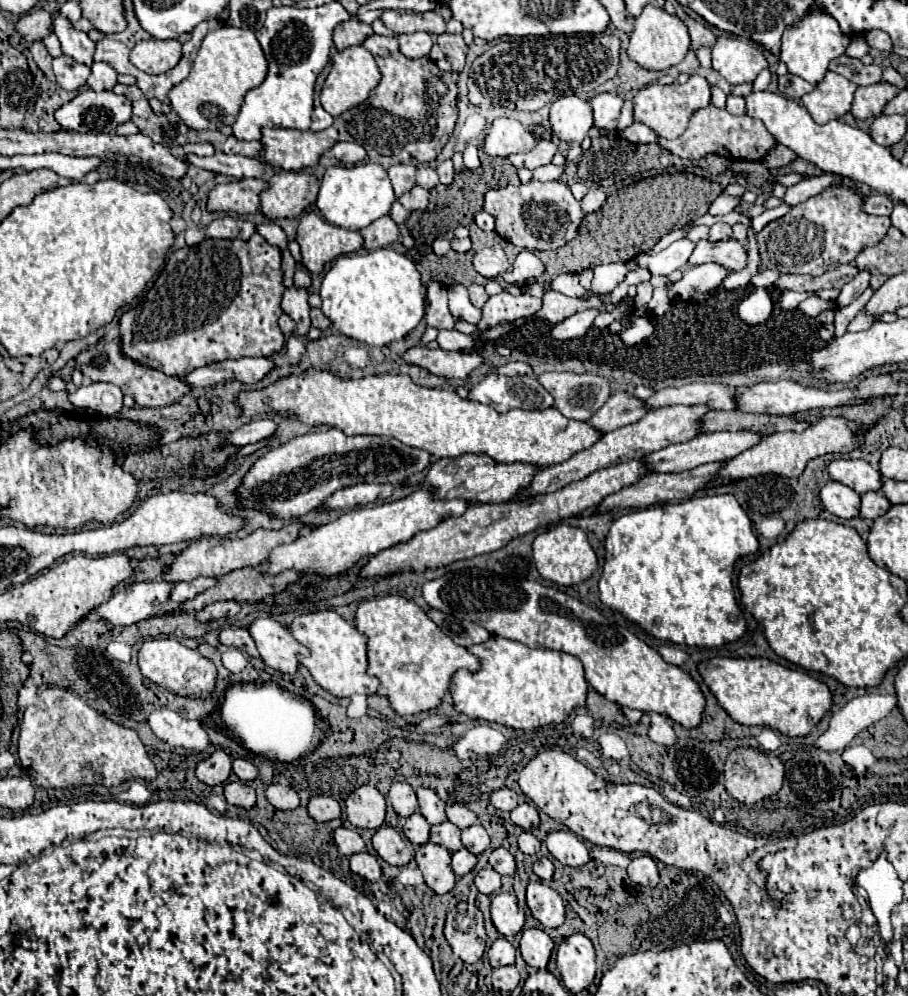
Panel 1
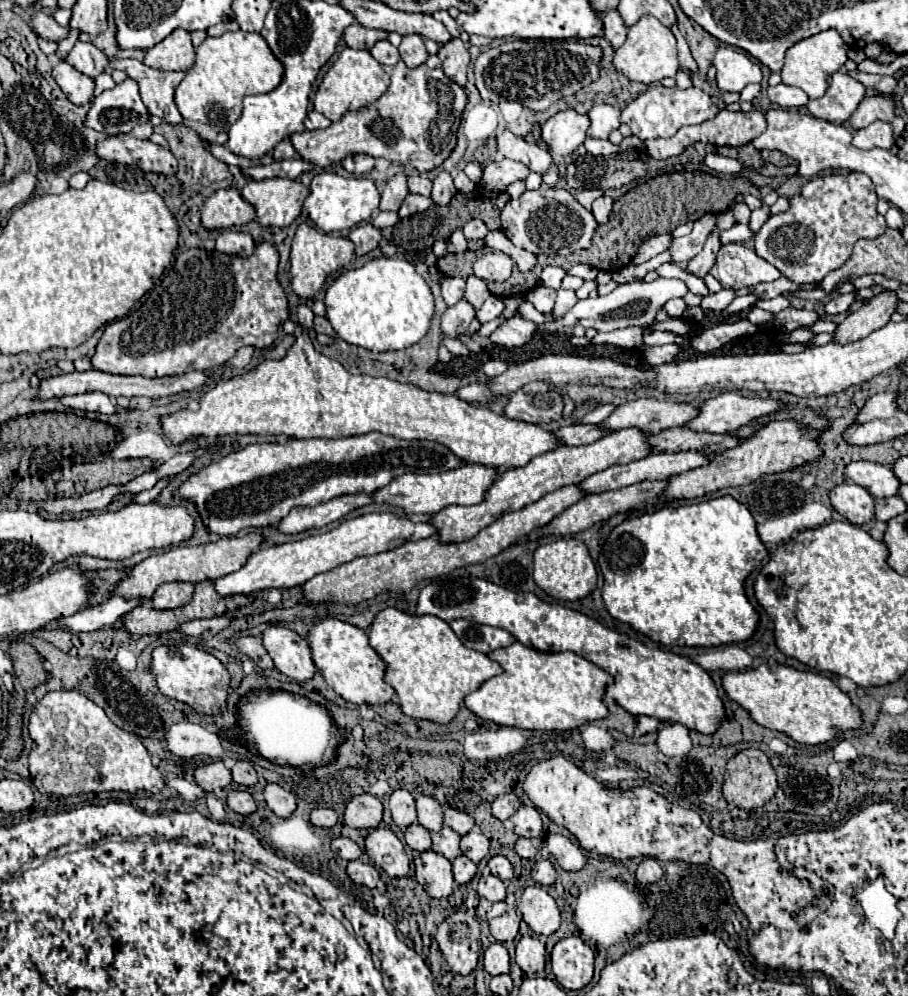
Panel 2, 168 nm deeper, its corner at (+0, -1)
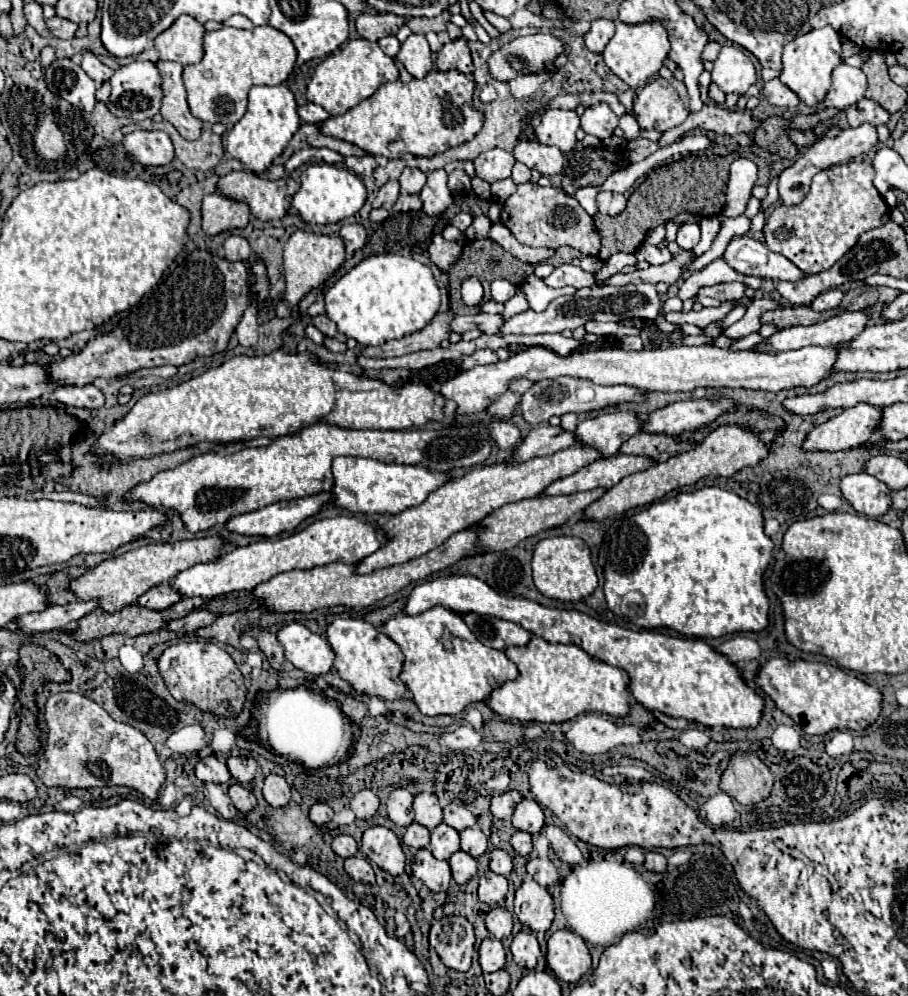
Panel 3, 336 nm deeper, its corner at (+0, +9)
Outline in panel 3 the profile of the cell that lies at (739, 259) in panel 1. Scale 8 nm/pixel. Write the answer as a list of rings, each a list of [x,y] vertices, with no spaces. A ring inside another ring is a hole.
[[[736,236],[728,242],[724,260],[730,268],[744,276],[760,276],[778,280],[800,280],[804,274],[784,256],[768,250],[762,242],[750,236]]]

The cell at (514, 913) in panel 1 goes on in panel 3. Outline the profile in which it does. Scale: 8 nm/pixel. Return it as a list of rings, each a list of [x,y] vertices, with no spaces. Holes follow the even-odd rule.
[[[492,906],[486,916],[486,928],[498,940],[504,940],[512,932],[512,914],[504,906]]]

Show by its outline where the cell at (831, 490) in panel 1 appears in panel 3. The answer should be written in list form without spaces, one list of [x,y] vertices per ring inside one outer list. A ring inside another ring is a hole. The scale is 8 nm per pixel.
[[[866,472],[844,476],[840,480],[840,490],[858,514],[876,518],[886,514],[890,508],[892,490],[884,482]]]

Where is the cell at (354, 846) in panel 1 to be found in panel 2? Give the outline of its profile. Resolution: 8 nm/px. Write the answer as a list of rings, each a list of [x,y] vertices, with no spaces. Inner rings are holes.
[[[334,838],[332,840],[332,850],[342,858],[342,860],[358,860],[362,850],[358,848],[358,844],[350,838]]]

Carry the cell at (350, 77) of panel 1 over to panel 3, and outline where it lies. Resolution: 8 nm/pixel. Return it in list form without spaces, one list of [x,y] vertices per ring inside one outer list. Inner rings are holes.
[[[358,38],[358,40],[348,40],[342,44],[342,48],[336,54],[330,54],[328,58],[324,58],[310,84],[308,84],[308,92],[306,98],[318,106],[322,106],[328,114],[338,116],[348,112],[350,108],[358,106],[362,100],[370,98],[380,84],[384,82],[392,82],[398,78],[396,72],[396,64],[392,62],[390,56],[386,56],[380,46],[376,42]]]

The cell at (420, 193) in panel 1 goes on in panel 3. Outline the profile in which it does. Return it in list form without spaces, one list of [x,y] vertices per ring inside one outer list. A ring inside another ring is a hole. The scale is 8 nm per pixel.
[[[406,194],[406,196],[400,196],[394,204],[394,212],[410,212],[410,210],[420,210],[422,208],[422,200],[420,200],[420,194]]]

